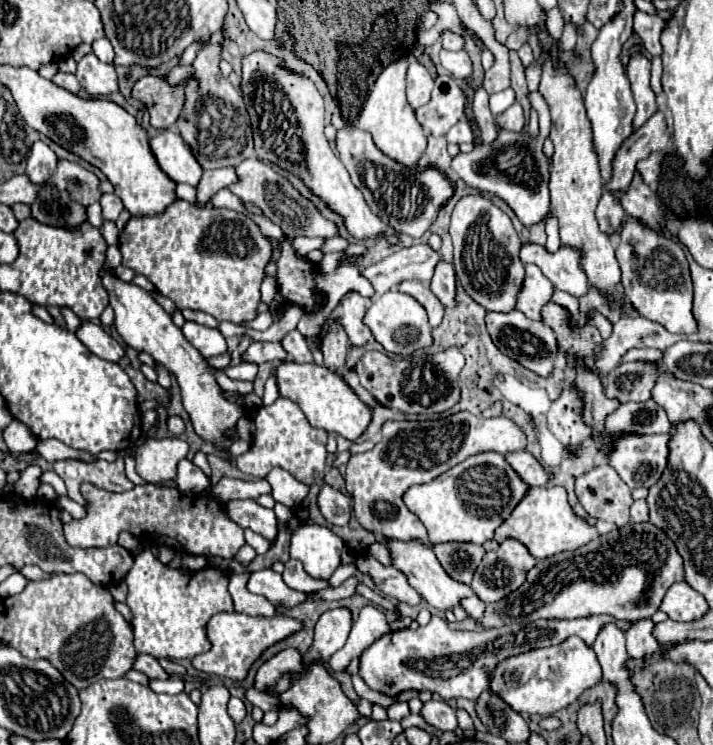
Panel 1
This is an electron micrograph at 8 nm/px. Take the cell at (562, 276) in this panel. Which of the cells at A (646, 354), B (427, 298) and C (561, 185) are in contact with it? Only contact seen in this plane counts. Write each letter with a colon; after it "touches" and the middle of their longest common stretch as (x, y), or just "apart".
A: apart
B: apart
C: touches (579, 261)

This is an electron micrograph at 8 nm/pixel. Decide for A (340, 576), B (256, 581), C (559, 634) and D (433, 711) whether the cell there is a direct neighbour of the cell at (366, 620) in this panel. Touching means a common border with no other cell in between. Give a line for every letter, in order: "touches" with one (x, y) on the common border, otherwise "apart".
A: apart
B: apart
C: touches (374, 642)
D: apart

